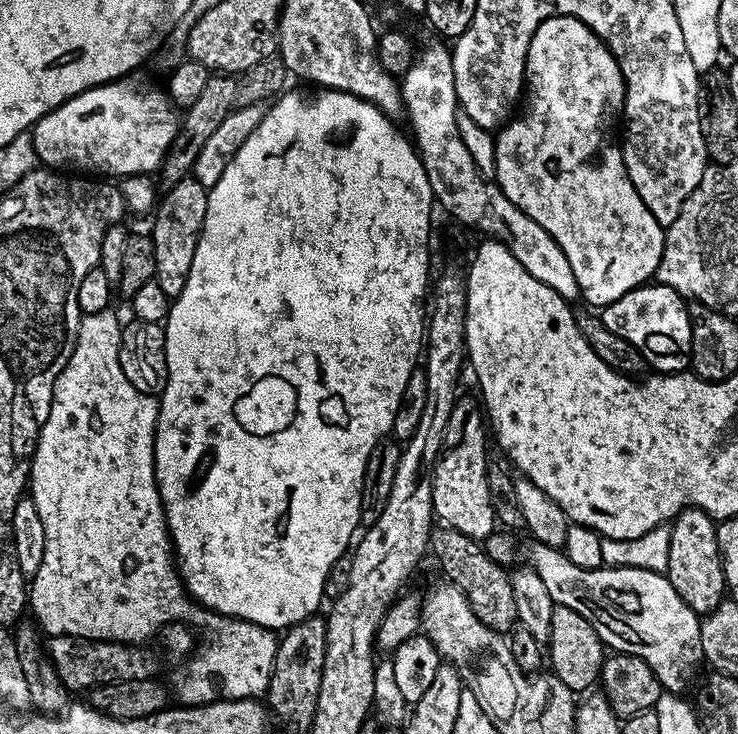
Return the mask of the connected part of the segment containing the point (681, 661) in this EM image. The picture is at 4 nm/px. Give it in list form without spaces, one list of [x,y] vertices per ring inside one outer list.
[[[529,543],[527,567],[533,568],[546,582],[546,591],[556,606],[566,606],[570,610],[578,610],[586,622],[594,626],[598,638],[612,652],[625,652],[631,656],[642,658],[650,670],[658,678],[661,689],[672,694],[683,693],[683,688],[696,676],[696,667],[702,664],[700,651],[700,621],[701,617],[690,610],[682,598],[670,586],[667,575],[641,568],[618,568],[603,566],[596,569],[583,569],[565,555],[561,549],[551,548],[545,544]]]

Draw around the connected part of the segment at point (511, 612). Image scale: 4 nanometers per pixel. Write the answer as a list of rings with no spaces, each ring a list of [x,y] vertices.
[[[436,526],[432,529],[429,549],[431,555],[436,556],[441,570],[446,574],[445,579],[464,593],[471,604],[471,609],[474,610],[474,614],[486,626],[490,626],[496,632],[506,634],[517,625],[517,606],[514,601],[512,579],[509,571],[503,565],[490,559],[479,541],[472,540],[468,535],[464,535],[460,531],[454,531],[453,528]]]

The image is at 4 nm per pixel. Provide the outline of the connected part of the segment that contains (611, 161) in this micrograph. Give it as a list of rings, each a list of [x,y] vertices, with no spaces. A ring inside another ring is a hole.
[[[548,16],[548,17],[547,17],[547,18],[546,18],[546,19],[545,19],[545,20],[544,20],[544,21],[543,21],[543,22],[542,22],[542,26],[538,26],[538,30],[537,30],[537,31],[536,31],[536,33],[535,33],[535,34],[534,34],[534,38],[533,38],[533,39],[532,39],[532,42],[533,42],[533,46],[532,46],[532,48],[531,48],[531,50],[530,50],[530,51],[528,51],[528,59],[529,59],[529,61],[528,61],[528,63],[527,63],[527,65],[526,65],[526,100],[527,100],[527,96],[528,96],[528,105],[526,105],[526,106],[525,106],[525,108],[524,108],[524,113],[522,113],[522,114],[521,114],[521,116],[520,116],[520,117],[518,117],[518,116],[519,116],[519,115],[517,115],[517,116],[516,116],[516,117],[515,117],[515,118],[512,118],[512,119],[509,119],[509,121],[508,121],[508,123],[507,123],[507,124],[505,124],[505,125],[503,125],[503,127],[501,127],[501,128],[500,128],[500,129],[499,129],[499,131],[497,131],[497,132],[496,132],[496,133],[495,133],[495,136],[494,136],[494,139],[495,139],[495,142],[496,142],[496,175],[495,175],[495,177],[494,177],[494,180],[495,180],[495,183],[497,183],[497,184],[499,184],[499,186],[500,186],[500,189],[501,189],[501,190],[503,190],[503,191],[504,191],[504,193],[505,193],[505,194],[506,194],[506,198],[510,198],[510,202],[514,202],[514,206],[515,206],[515,207],[516,207],[516,208],[520,208],[520,209],[521,209],[521,210],[522,210],[522,211],[524,211],[524,212],[525,212],[525,213],[526,213],[526,214],[527,214],[527,215],[528,215],[528,216],[529,216],[529,217],[530,217],[530,218],[534,218],[534,222],[538,222],[538,226],[542,226],[542,230],[546,230],[546,231],[547,231],[547,232],[549,232],[549,233],[550,233],[550,235],[551,235],[551,236],[552,236],[552,237],[553,237],[553,238],[554,238],[554,242],[558,242],[558,246],[562,246],[562,254],[566,254],[566,262],[570,262],[570,270],[574,270],[574,278],[578,278],[578,286],[579,286],[579,287],[580,287],[580,295],[581,295],[581,297],[582,297],[582,300],[583,300],[583,303],[585,303],[585,302],[586,302],[586,303],[588,303],[588,304],[597,304],[597,306],[603,306],[603,305],[606,305],[606,304],[609,304],[609,303],[610,303],[610,302],[614,302],[614,301],[615,301],[615,300],[617,300],[617,299],[618,299],[618,298],[622,298],[622,294],[626,294],[626,293],[627,293],[627,292],[628,292],[628,291],[629,291],[629,290],[631,290],[631,289],[632,289],[632,288],[639,288],[639,287],[641,287],[641,285],[643,285],[643,284],[644,284],[644,283],[645,283],[645,282],[648,282],[648,281],[651,281],[651,280],[652,280],[652,279],[653,279],[653,277],[655,277],[655,275],[656,275],[656,267],[657,267],[657,266],[658,266],[658,262],[659,262],[659,261],[660,261],[660,259],[661,259],[661,258],[662,258],[662,250],[663,250],[663,249],[664,249],[664,233],[665,233],[665,231],[666,231],[666,228],[665,228],[665,225],[662,225],[662,224],[660,224],[660,223],[658,223],[658,221],[656,221],[656,219],[655,219],[655,218],[654,218],[654,214],[650,214],[650,210],[646,210],[646,202],[642,202],[642,198],[638,198],[638,190],[634,190],[634,186],[633,186],[633,185],[632,185],[632,183],[631,183],[631,182],[630,182],[630,178],[629,178],[629,177],[628,177],[628,175],[627,175],[627,174],[626,174],[626,166],[625,166],[625,165],[624,165],[624,153],[623,153],[623,151],[622,151],[622,148],[621,148],[621,145],[620,145],[620,144],[619,144],[619,143],[617,143],[617,141],[616,141],[616,144],[615,144],[615,142],[614,142],[614,141],[612,141],[612,127],[614,127],[614,126],[615,126],[615,124],[616,124],[616,127],[617,127],[617,124],[618,124],[618,117],[619,117],[619,116],[620,116],[620,115],[621,115],[621,113],[623,113],[623,110],[624,110],[624,82],[623,82],[623,80],[621,80],[621,79],[619,79],[619,78],[616,78],[616,77],[619,77],[619,75],[620,75],[620,65],[619,65],[619,64],[617,64],[617,62],[616,62],[616,59],[615,59],[615,58],[614,58],[614,56],[613,56],[613,54],[612,54],[612,52],[611,52],[611,51],[609,51],[609,49],[608,49],[608,46],[607,46],[607,44],[605,44],[605,43],[604,43],[604,41],[603,41],[603,40],[601,40],[601,39],[600,39],[600,37],[599,37],[599,36],[597,36],[597,35],[596,35],[596,33],[595,33],[595,32],[593,32],[593,31],[592,31],[592,29],[591,29],[591,28],[587,28],[587,26],[585,26],[585,24],[583,24],[583,22],[582,22],[582,21],[581,21],[581,20],[579,20],[579,19],[578,19],[578,18],[574,18],[574,17],[573,17],[573,16]],[[572,56],[573,56],[573,58],[574,58],[574,59],[576,59],[576,60],[580,60],[580,59],[582,59],[582,58],[583,58],[583,56],[585,56],[585,58],[586,58],[586,59],[588,59],[588,60],[589,60],[589,62],[590,62],[590,63],[592,63],[592,64],[601,64],[601,66],[602,66],[602,67],[604,67],[604,68],[605,68],[605,70],[606,70],[606,71],[608,71],[608,72],[609,72],[609,74],[610,74],[610,75],[612,75],[612,76],[613,76],[613,78],[616,78],[616,79],[613,79],[613,80],[614,80],[614,81],[612,81],[612,80],[608,80],[608,81],[606,81],[606,82],[605,82],[605,84],[604,84],[604,80],[603,80],[603,78],[602,78],[602,77],[600,77],[600,76],[563,76],[563,72],[564,72],[564,68],[568,68],[568,67],[570,67],[570,66],[571,66],[571,64],[572,64]]]

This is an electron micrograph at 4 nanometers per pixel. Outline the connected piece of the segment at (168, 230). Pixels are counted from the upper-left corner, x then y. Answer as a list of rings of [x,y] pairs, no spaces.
[[[190,175],[167,189],[155,209],[156,221],[150,229],[156,263],[154,278],[158,286],[162,286],[162,294],[170,298],[182,294],[182,286],[186,286],[186,278],[190,278],[190,266],[194,262],[194,250],[198,250],[198,238],[206,218],[207,205],[208,189],[195,176]]]

